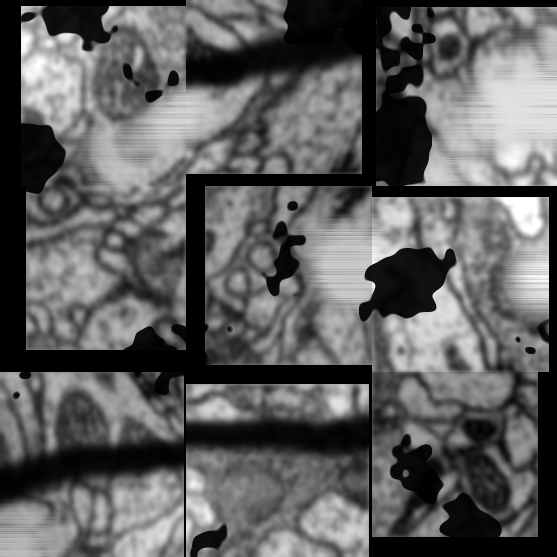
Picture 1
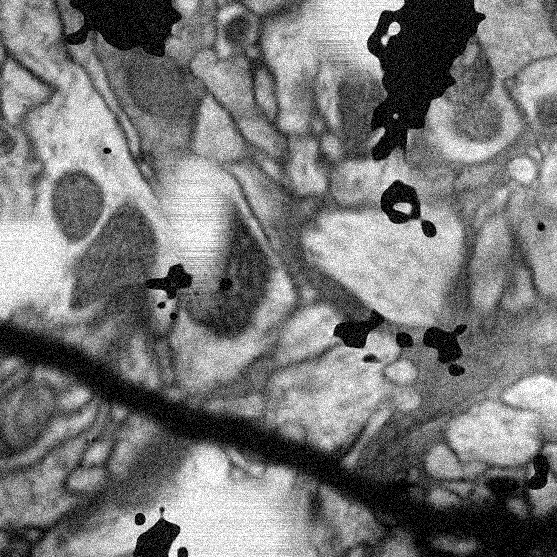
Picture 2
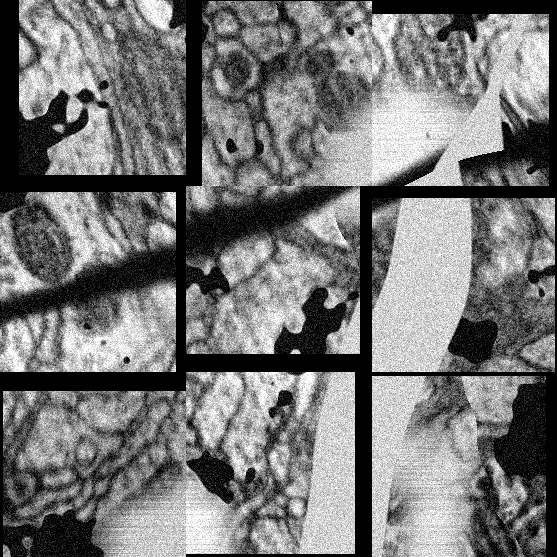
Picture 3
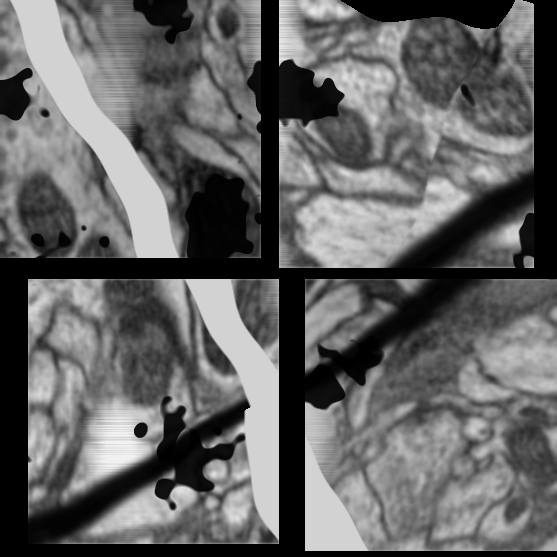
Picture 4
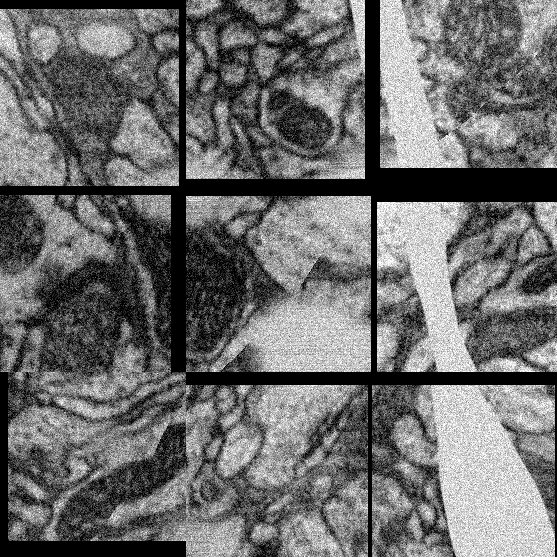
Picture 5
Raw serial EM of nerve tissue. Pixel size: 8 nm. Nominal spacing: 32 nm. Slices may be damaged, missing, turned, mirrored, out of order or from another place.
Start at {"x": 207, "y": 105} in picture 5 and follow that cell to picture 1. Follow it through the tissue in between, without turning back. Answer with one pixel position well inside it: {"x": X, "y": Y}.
{"x": 478, "y": 171}

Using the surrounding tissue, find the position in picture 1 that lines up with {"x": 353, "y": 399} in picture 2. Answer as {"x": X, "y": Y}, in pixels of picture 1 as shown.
{"x": 331, "y": 125}

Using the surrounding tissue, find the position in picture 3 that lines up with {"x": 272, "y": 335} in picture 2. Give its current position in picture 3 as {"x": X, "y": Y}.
{"x": 222, "y": 259}

